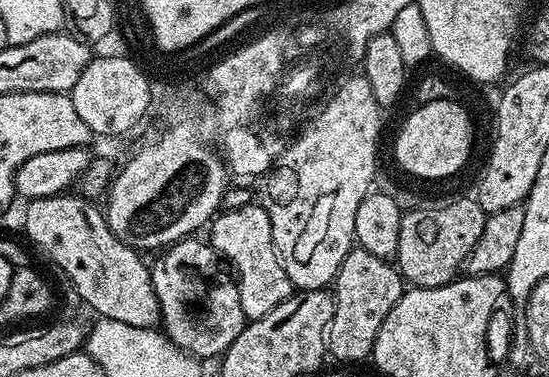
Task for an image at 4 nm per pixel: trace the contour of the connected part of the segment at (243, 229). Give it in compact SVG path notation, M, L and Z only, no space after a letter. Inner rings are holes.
M262 204L224 209L211 219L210 230L209 244L219 253L220 258L229 263L239 284L241 312L245 312L249 320L273 312L281 300L293 293L289 276L273 244L273 224L269 224L269 212Z

